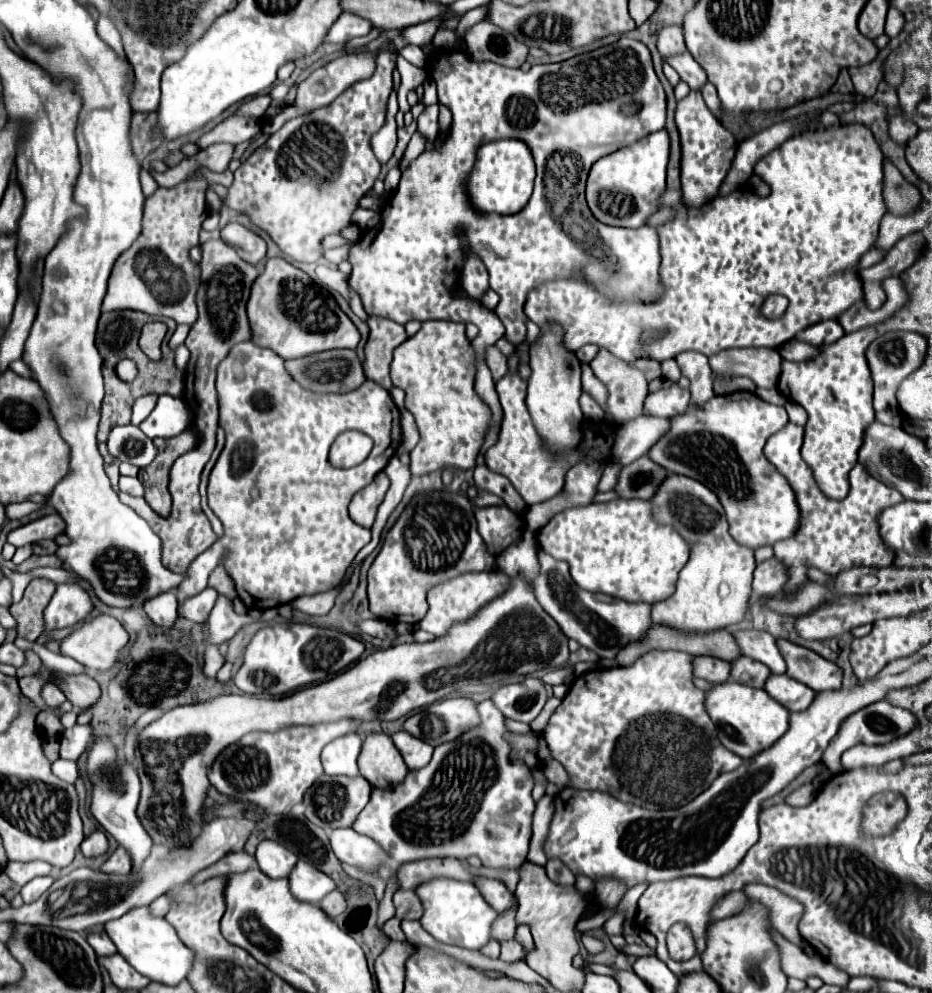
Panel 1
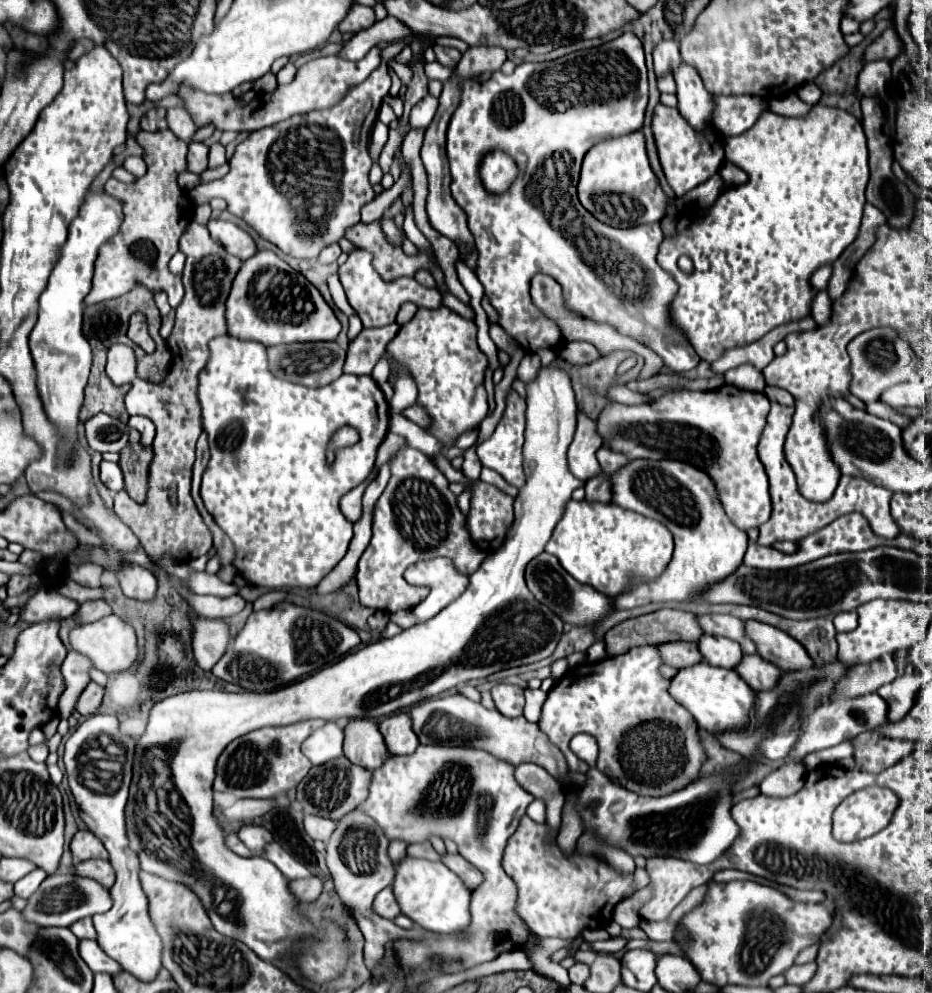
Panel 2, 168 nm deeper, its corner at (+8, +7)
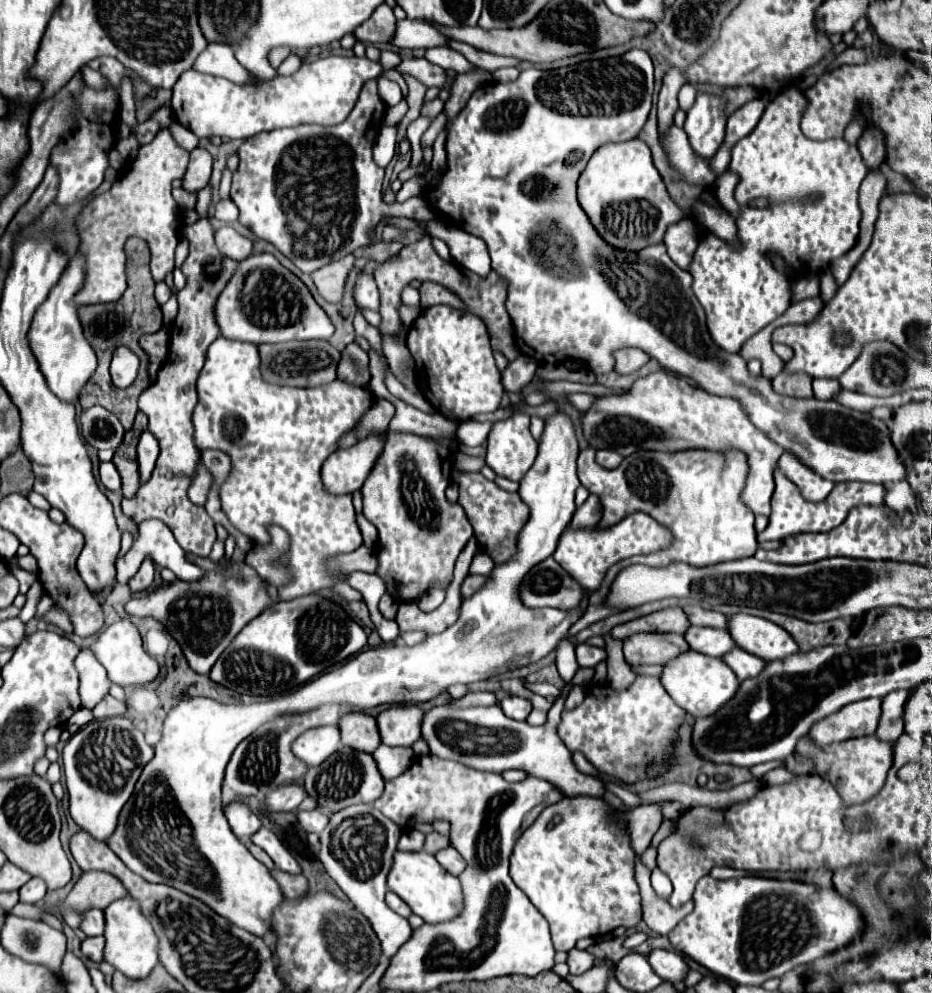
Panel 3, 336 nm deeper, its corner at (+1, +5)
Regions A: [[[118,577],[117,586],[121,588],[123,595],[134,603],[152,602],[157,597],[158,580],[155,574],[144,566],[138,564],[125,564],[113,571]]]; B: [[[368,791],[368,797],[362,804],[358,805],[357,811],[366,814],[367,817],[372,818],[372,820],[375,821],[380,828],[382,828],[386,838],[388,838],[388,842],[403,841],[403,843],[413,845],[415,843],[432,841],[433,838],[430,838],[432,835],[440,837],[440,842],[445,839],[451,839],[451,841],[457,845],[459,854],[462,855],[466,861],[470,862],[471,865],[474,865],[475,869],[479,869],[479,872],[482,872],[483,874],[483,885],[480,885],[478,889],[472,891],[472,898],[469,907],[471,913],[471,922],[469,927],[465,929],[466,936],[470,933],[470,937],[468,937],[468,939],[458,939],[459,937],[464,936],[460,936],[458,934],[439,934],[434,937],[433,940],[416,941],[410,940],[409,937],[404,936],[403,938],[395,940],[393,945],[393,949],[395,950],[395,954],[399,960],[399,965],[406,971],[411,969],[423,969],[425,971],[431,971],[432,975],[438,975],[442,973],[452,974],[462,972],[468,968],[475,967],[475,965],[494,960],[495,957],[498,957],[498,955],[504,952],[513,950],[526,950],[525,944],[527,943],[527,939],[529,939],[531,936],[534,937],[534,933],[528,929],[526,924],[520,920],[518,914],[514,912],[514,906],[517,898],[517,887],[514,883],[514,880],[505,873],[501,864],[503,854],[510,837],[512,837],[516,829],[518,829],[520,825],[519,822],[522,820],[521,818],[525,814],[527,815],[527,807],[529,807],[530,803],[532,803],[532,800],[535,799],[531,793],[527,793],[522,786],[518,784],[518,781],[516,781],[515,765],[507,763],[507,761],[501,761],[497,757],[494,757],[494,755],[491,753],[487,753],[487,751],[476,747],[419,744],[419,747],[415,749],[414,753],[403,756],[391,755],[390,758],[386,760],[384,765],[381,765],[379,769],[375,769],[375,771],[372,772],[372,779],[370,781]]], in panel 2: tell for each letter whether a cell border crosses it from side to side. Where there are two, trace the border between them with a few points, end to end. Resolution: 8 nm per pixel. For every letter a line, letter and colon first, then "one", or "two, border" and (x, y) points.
A: one
B: one

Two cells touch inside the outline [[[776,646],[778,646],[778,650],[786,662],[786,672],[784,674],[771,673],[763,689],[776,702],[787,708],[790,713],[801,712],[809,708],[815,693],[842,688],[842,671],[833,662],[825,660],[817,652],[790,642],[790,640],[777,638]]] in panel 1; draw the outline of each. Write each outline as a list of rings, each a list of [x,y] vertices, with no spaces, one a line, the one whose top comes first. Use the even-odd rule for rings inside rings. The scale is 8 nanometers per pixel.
[[[777,638],[776,646],[786,662],[785,674],[793,680],[804,684],[815,693],[842,688],[842,671],[833,662],[790,640]]]
[[[773,674],[768,676],[763,689],[768,692],[776,702],[782,704],[790,713],[801,712],[809,708],[814,700],[814,690],[804,684],[793,680],[787,674]]]

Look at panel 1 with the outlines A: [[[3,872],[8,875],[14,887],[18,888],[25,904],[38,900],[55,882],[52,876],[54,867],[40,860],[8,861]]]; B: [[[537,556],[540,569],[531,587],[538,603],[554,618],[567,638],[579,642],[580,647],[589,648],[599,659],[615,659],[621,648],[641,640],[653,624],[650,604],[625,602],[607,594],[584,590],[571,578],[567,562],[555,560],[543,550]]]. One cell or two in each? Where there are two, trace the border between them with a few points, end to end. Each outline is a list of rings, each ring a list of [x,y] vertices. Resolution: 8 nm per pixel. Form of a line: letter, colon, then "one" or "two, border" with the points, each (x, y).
A: two, border (51, 875), (46, 874), (33, 877), (18, 888)
B: one

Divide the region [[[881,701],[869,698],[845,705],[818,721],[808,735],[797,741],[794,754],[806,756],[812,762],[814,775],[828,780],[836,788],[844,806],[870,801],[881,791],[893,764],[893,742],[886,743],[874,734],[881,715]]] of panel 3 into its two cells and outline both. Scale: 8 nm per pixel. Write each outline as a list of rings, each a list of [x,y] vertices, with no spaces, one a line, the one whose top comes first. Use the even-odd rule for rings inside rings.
[[[869,698],[845,705],[813,725],[808,736],[817,746],[828,746],[830,743],[874,735],[881,715],[881,701]]]
[[[874,734],[817,746],[808,735],[804,735],[797,741],[794,754],[806,756],[815,768],[814,775],[828,780],[836,788],[842,804],[849,807],[870,801],[881,791],[893,764],[893,742],[886,743]]]

